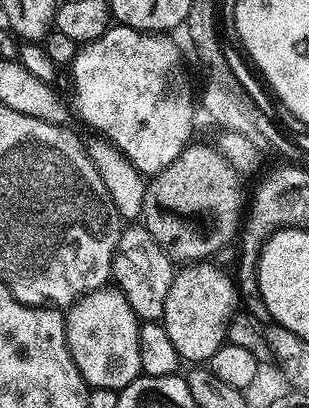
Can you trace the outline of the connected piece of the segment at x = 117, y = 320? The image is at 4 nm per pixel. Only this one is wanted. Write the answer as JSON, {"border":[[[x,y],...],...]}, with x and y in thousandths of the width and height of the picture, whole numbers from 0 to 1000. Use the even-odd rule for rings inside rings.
{"border":[[[379,703],[278,718],[210,770],[214,838],[233,880],[278,941],[307,953],[379,953],[424,944],[460,914],[447,801],[453,784]]]}

